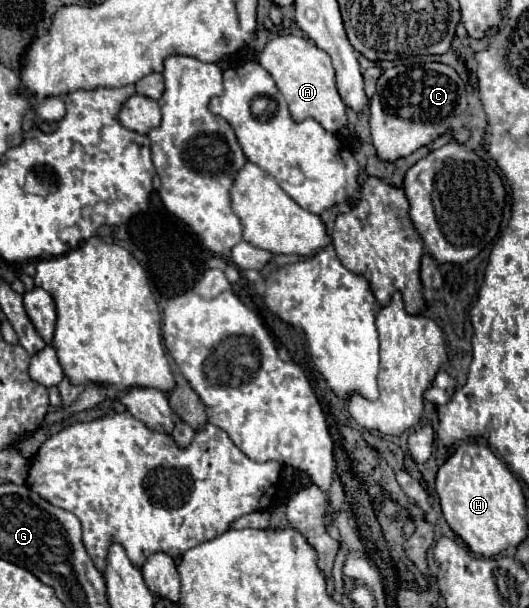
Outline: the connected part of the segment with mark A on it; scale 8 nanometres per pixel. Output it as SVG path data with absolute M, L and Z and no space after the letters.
M291 34L277 36L267 42L263 52L259 54L259 64L271 74L279 92L285 96L295 122L313 118L329 132L339 132L343 126L347 126L347 106L343 104L337 92L331 58L327 56L327 52L319 50L311 40Z

